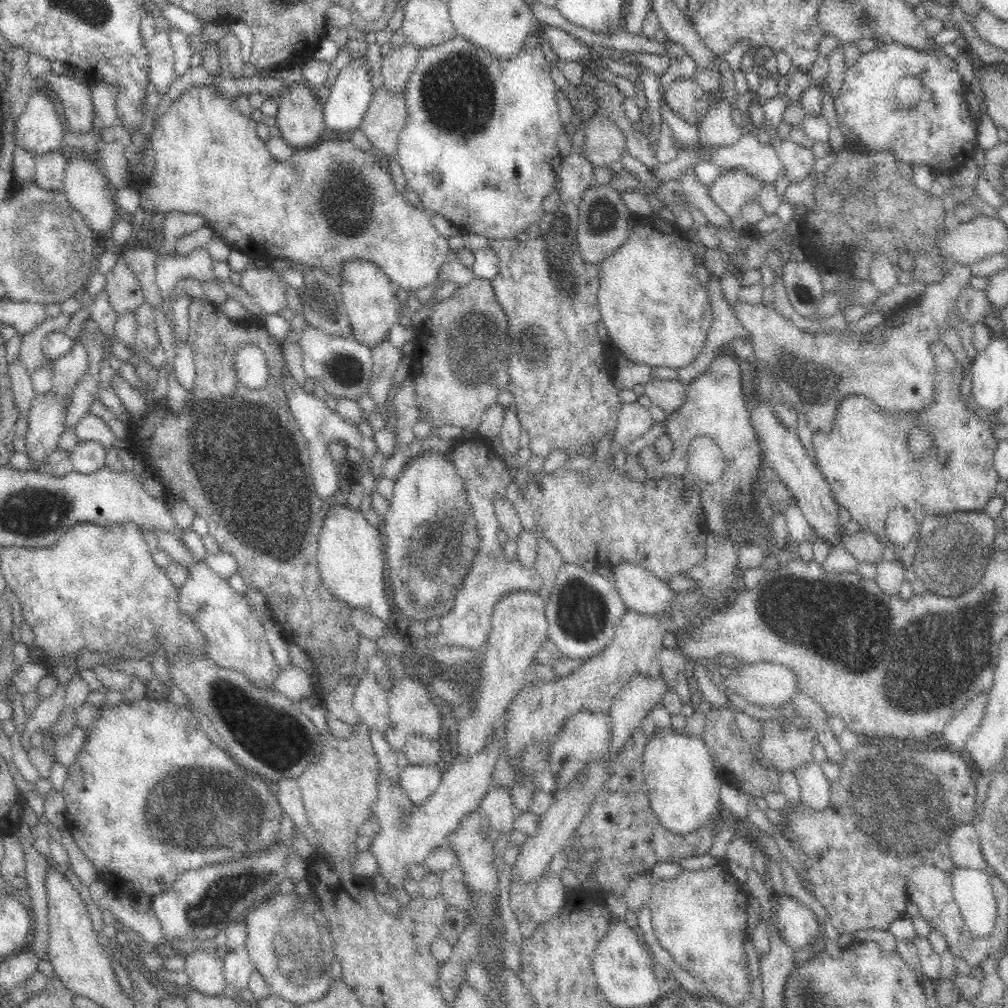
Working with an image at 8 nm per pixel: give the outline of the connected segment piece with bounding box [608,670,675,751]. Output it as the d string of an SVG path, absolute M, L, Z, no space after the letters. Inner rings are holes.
M658 670L656 674L634 672L612 699L608 713L611 718L613 733L611 734L611 748L614 751L622 749L622 744L630 738L630 734L638 729L642 719L656 706L663 702L664 694L674 691L675 684L669 686L665 676Z

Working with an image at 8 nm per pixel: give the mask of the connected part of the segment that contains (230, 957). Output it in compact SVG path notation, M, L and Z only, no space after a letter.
M245 947L228 952L223 962L225 991L228 995L236 996L235 992L246 992L249 980L255 966L252 964Z

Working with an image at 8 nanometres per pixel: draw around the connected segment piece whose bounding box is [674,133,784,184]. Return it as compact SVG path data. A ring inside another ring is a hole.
M757 133L742 135L740 140L737 140L730 146L703 146L703 144L699 142L684 144L674 136L674 149L676 149L676 154L678 150L694 152L701 158L700 162L709 162L716 165L720 168L720 174L718 176L732 169L742 169L750 174L750 177L754 177L754 179L758 179L760 182L770 184L770 182L774 183L778 176L784 175L784 167L782 167L778 155L774 153L774 149L772 149L770 144L762 144L759 141Z

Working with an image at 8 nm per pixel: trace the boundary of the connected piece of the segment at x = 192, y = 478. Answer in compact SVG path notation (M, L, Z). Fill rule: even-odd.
M198 298L190 304L188 321L196 373L192 390L186 395L180 412L175 412L166 396L160 398L160 401L151 397L156 388L156 379L154 382L146 380L144 386L132 386L134 391L142 395L145 410L140 417L134 418L124 406L124 413L128 414L128 422L124 424L129 428L126 441L136 453L140 453L148 471L158 476L167 508L176 499L182 499L195 515L204 516L208 530L212 538L219 543L221 552L236 556L240 563L238 575L243 578L245 584L264 593L268 612L272 612L278 619L282 636L292 634L295 644L306 650L309 655L314 670L310 676L313 698L321 700L319 697L328 688L338 684L338 680L342 680L344 676L351 676L354 681L357 680L352 655L358 649L359 632L348 621L351 608L332 596L324 587L317 568L317 548L324 519L332 507L346 503L348 492L353 485L350 469L352 448L345 441L331 442L329 451L335 464L338 486L334 496L323 501L312 484L308 443L300 431L296 418L292 416L289 402L284 400L284 394L280 394L280 398L274 400L268 388L264 387L256 392L236 380L233 369L235 349L248 340L246 326L240 326L238 322L226 317L214 304ZM326 654L339 662L337 671L326 673L320 667L320 658Z

